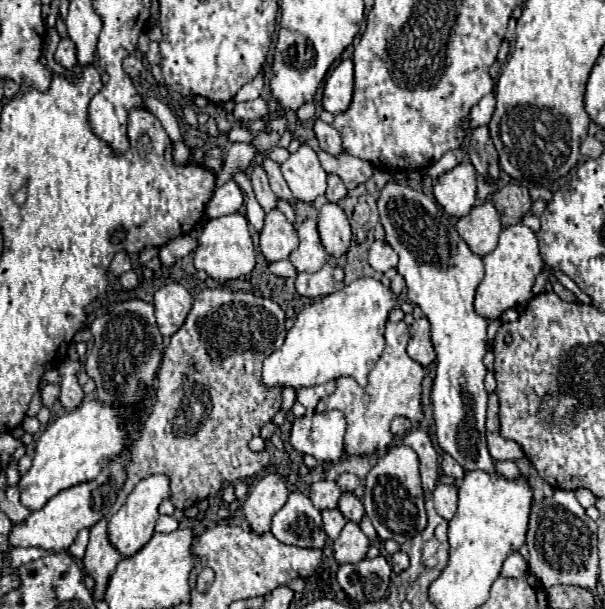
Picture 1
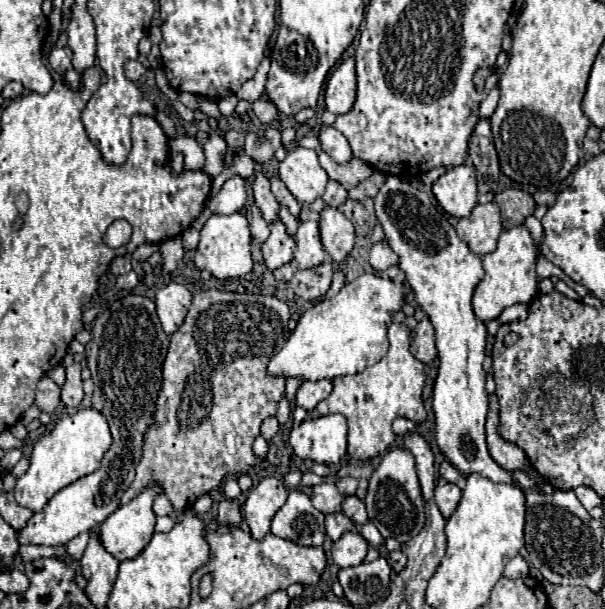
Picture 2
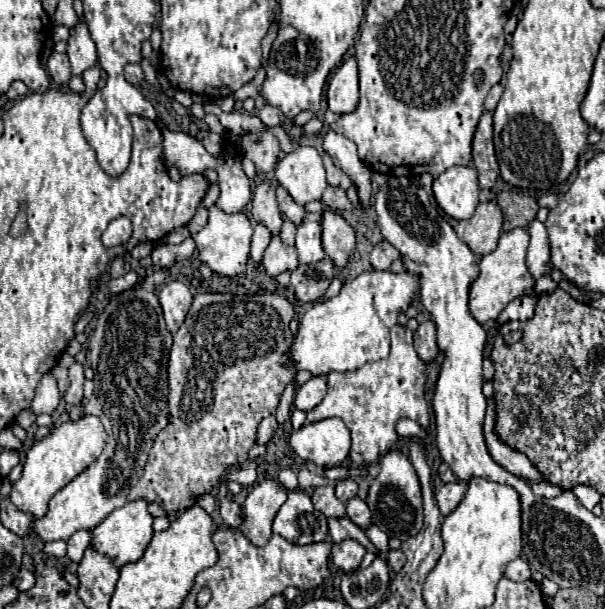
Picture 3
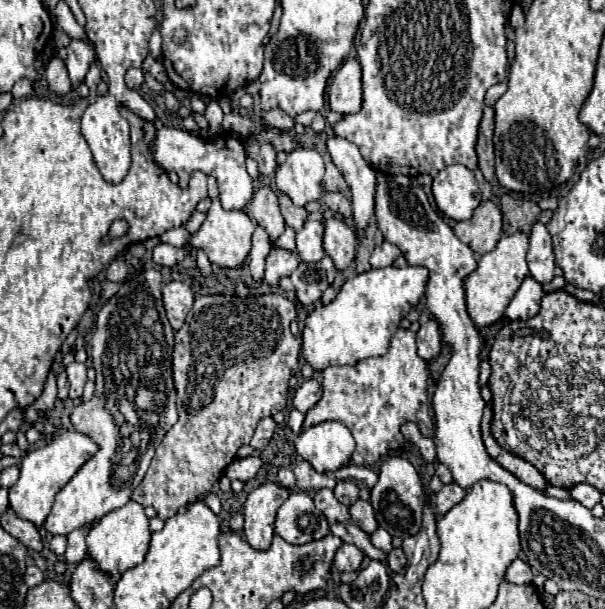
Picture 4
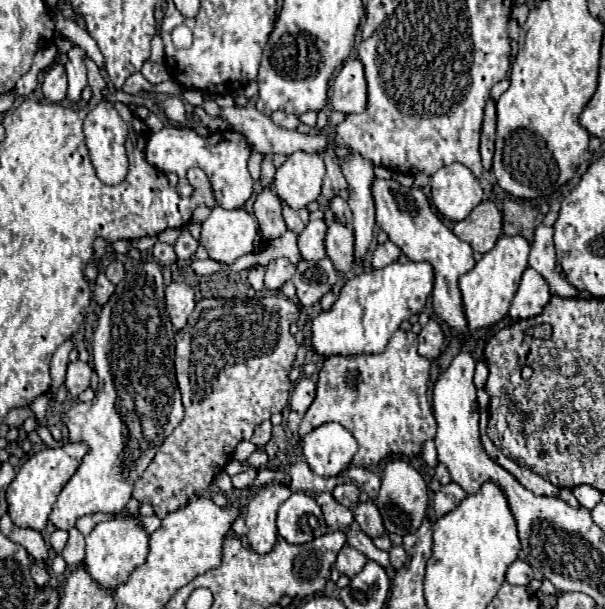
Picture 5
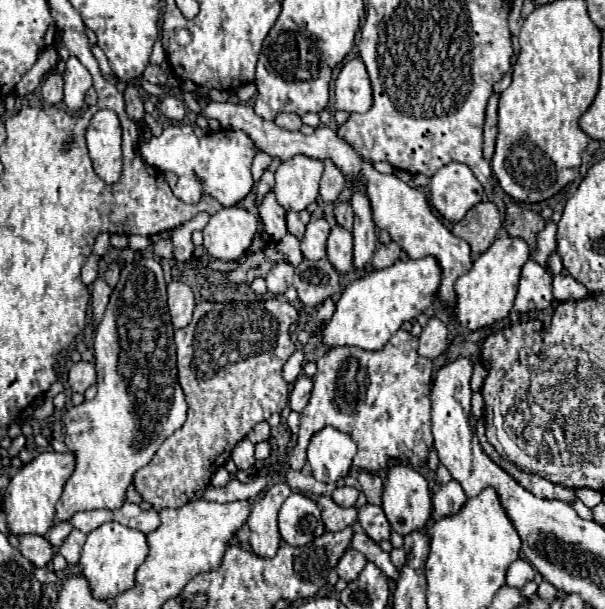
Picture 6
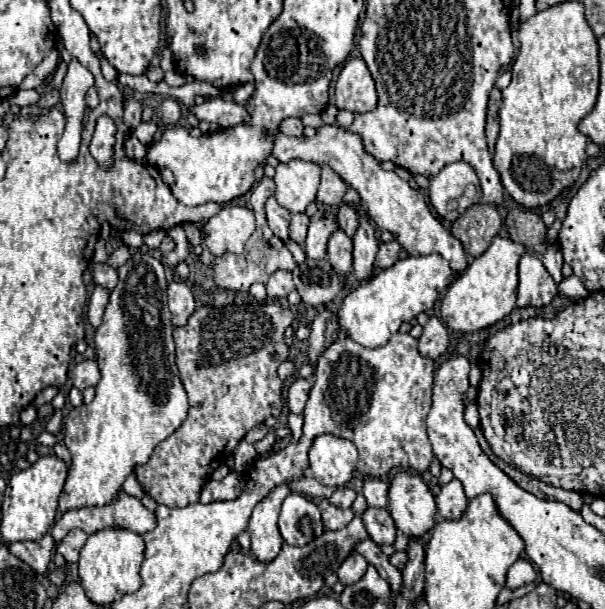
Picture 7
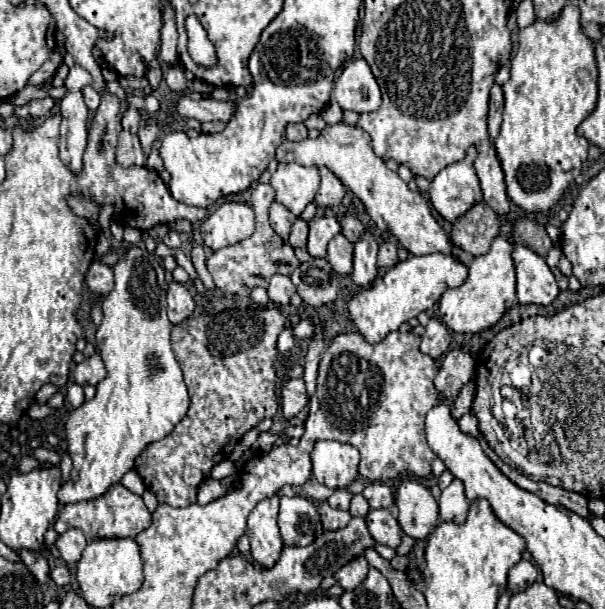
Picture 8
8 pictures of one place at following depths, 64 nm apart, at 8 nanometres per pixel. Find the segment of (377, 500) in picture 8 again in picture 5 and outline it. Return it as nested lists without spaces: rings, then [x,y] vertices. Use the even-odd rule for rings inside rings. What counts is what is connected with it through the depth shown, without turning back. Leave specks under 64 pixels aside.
[[[350,466],[344,472],[344,476],[354,480],[372,500],[376,498],[376,488],[380,488],[380,478],[372,470],[366,470],[366,468],[360,468],[360,466]]]

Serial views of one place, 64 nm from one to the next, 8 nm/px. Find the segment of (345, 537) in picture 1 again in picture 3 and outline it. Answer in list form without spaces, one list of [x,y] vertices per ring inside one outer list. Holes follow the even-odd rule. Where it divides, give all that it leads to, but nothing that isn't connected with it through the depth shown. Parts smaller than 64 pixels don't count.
[[[344,540],[332,548],[332,564],[344,572],[352,572],[360,566],[366,550],[356,540]]]

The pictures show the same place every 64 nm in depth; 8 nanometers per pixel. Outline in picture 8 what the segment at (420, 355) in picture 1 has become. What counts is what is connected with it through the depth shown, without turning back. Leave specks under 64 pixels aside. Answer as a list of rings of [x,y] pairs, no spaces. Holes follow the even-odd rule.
[[[430,318],[426,332],[422,336],[420,350],[432,358],[440,358],[448,350],[450,340],[452,340],[452,336],[450,336],[446,324],[442,324],[438,318]]]

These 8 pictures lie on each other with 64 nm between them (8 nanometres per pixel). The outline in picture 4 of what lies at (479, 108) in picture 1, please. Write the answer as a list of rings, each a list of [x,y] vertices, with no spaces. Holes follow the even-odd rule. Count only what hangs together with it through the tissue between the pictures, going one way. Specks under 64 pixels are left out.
[[[502,82],[502,84],[494,84],[494,86],[486,92],[486,104],[488,104],[488,106],[494,106],[494,102],[506,92],[506,88],[508,88],[506,82]]]

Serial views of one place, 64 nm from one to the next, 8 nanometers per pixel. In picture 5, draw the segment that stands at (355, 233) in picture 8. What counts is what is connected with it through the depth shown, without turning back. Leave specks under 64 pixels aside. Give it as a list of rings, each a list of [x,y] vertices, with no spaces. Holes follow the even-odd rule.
[[[336,196],[336,198],[330,200],[330,208],[332,208],[332,212],[334,212],[334,216],[336,216],[336,220],[340,224],[352,226],[352,212],[350,212],[350,206],[348,206],[346,200],[342,200],[340,196]]]

